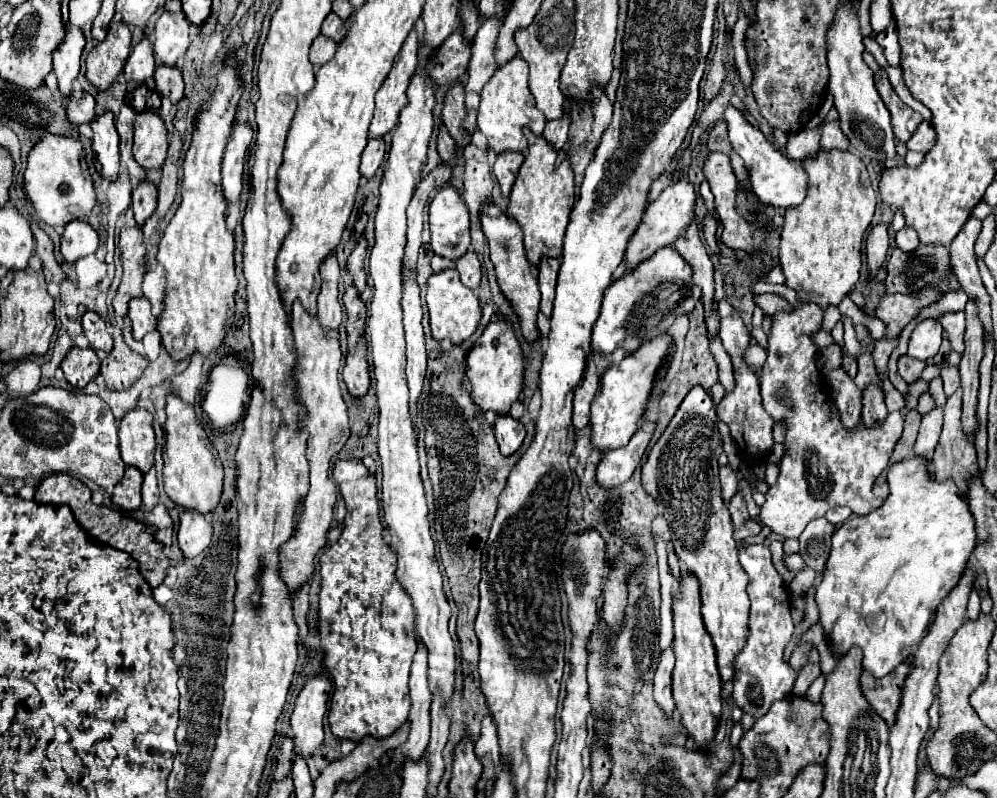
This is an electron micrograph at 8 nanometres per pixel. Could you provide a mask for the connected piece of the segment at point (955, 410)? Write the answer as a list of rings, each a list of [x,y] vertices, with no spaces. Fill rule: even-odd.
[[[960,387],[954,395],[948,397],[944,405],[944,429],[934,451],[934,475],[938,481],[954,479],[958,489],[966,493],[966,479],[978,471],[976,449],[968,443],[964,429],[962,429],[962,393]]]

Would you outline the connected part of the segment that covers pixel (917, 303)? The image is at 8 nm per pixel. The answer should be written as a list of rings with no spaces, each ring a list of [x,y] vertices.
[[[924,289],[910,295],[884,295],[874,311],[874,317],[886,325],[886,339],[896,339],[902,329],[920,313],[922,307],[936,303],[940,293]]]

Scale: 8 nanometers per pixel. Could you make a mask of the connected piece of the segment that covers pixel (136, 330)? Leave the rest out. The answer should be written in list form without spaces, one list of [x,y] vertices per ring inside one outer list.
[[[144,297],[130,301],[128,317],[132,321],[132,335],[134,335],[136,341],[140,341],[146,333],[156,329],[156,319],[150,313],[150,301],[144,299]]]

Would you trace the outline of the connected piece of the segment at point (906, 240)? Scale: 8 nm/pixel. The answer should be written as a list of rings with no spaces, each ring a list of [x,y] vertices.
[[[904,225],[904,227],[896,233],[896,245],[898,245],[902,251],[914,251],[914,249],[920,245],[918,233],[916,233],[912,227]]]

